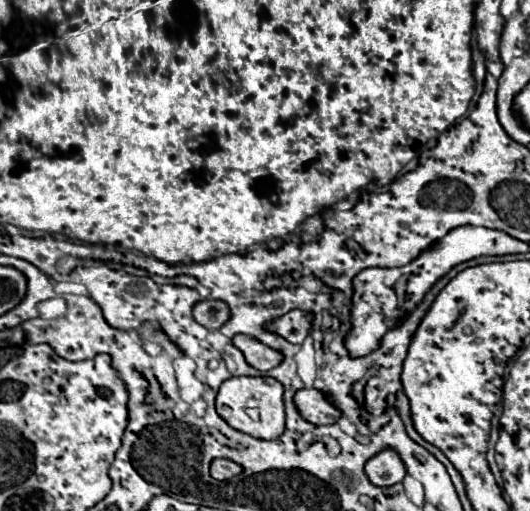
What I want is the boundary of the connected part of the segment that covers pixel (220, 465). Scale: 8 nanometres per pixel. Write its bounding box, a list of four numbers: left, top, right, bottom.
[211,459,243,481]

